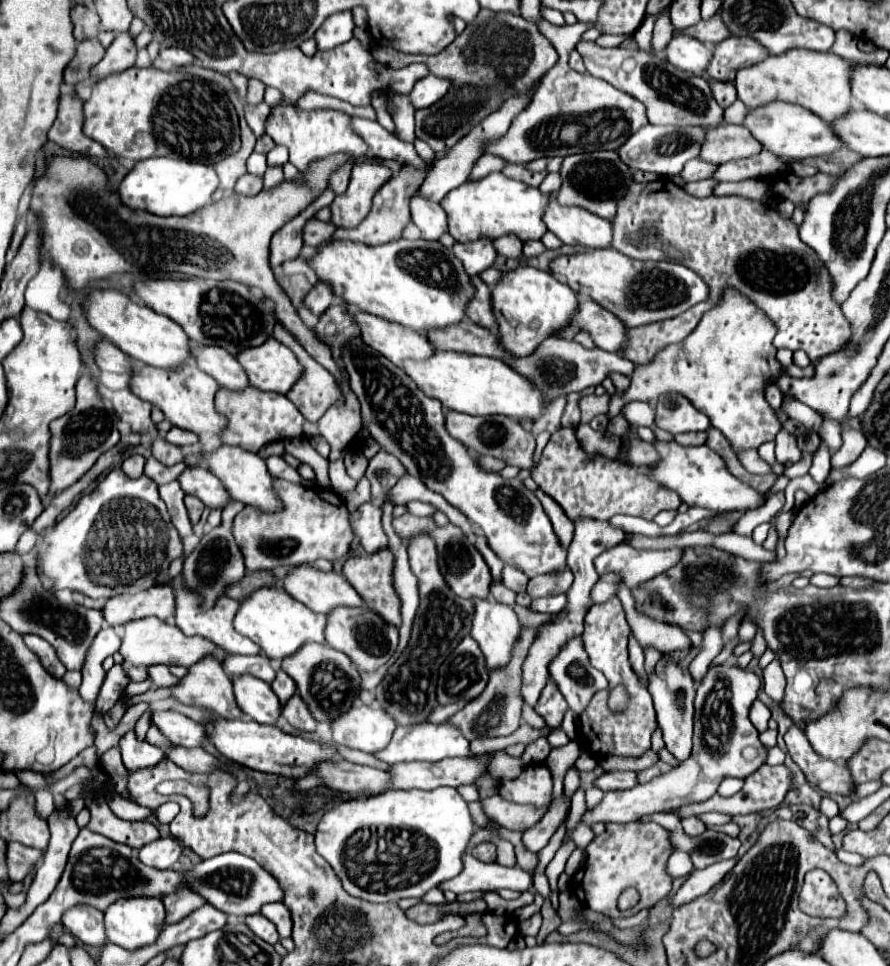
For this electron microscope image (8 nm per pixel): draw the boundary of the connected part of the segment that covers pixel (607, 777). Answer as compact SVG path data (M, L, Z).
M616 770L616 772L604 772L594 786L608 790L622 790L622 788L634 788L638 784L638 772L634 770Z

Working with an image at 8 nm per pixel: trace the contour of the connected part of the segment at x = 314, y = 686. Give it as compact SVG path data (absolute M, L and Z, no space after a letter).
M306 644L294 658L284 658L282 660L282 670L292 676L292 680L298 686L300 698L308 704L308 710L318 722L332 722L340 714L348 712L354 704L354 698L360 694L360 684L362 676L358 668L352 664L352 660L330 648L330 646L318 646L318 644Z

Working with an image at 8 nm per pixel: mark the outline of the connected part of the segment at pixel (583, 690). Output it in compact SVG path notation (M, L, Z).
M582 636L570 638L556 658L550 662L550 676L556 682L558 690L566 698L568 706L580 714L590 698L600 690L606 688L606 678L602 672L592 668L590 658L584 650Z

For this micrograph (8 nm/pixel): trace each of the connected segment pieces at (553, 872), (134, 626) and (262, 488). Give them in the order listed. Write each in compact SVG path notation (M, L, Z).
M571 840L565 841L547 865L545 875L548 878L551 893L558 889L558 878L564 872L566 861L575 849L576 845Z
M142 618L142 620L130 620L124 624L124 638L120 646L120 654L124 660L132 666L152 666L152 664L178 664L178 666L192 666L202 658L202 654L214 654L220 658L226 658L222 650L216 646L210 646L206 638L188 638L182 634L182 630L176 624L168 624L158 618Z
M222 446L222 450L216 450L214 454L204 454L204 458L208 460L210 470L222 480L222 484L226 486L234 500L240 500L246 506L254 506L264 514L284 510L284 504L274 490L274 478L270 476L270 472L266 470L266 462L258 454L238 450L236 446Z

